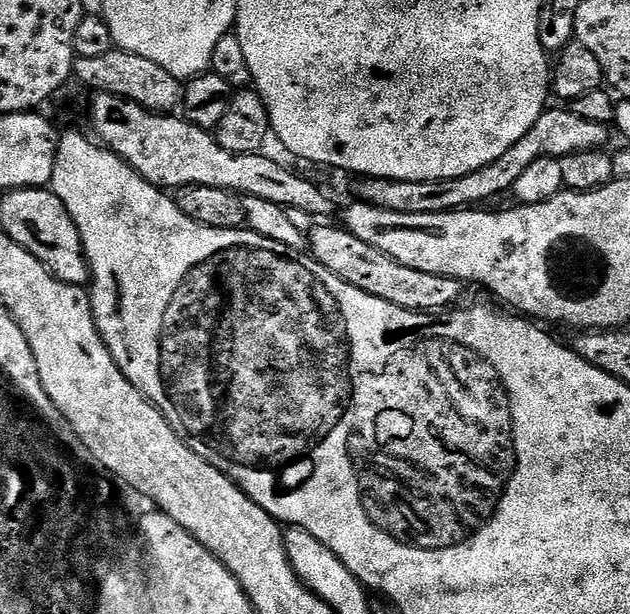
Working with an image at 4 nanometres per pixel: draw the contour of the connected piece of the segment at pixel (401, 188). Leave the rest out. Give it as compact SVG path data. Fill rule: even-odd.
M557 106L561 108L550 107L535 122L535 126L531 126L531 130L527 134L523 134L523 138L519 138L519 142L515 142L515 146L511 146L511 150L507 150L507 154L502 154L498 160L491 162L487 166L483 166L483 170L475 170L471 174L463 174L463 178L447 178L446 180L424 180L423 182L411 182L410 180L378 180L376 178L361 178L356 182L353 192L358 201L362 204L370 204L379 210L387 210L395 214L439 214L440 212L459 212L462 210L472 209L474 206L483 206L487 200L493 200L496 196L512 193L515 181L520 178L527 170L527 166L531 166L531 162L535 162L539 158L551 158L552 160L561 160L567 156L573 156L576 152L591 152L601 150L606 147L605 143L609 140L610 129L606 125L599 122L587 122L583 118L579 118L568 107Z

